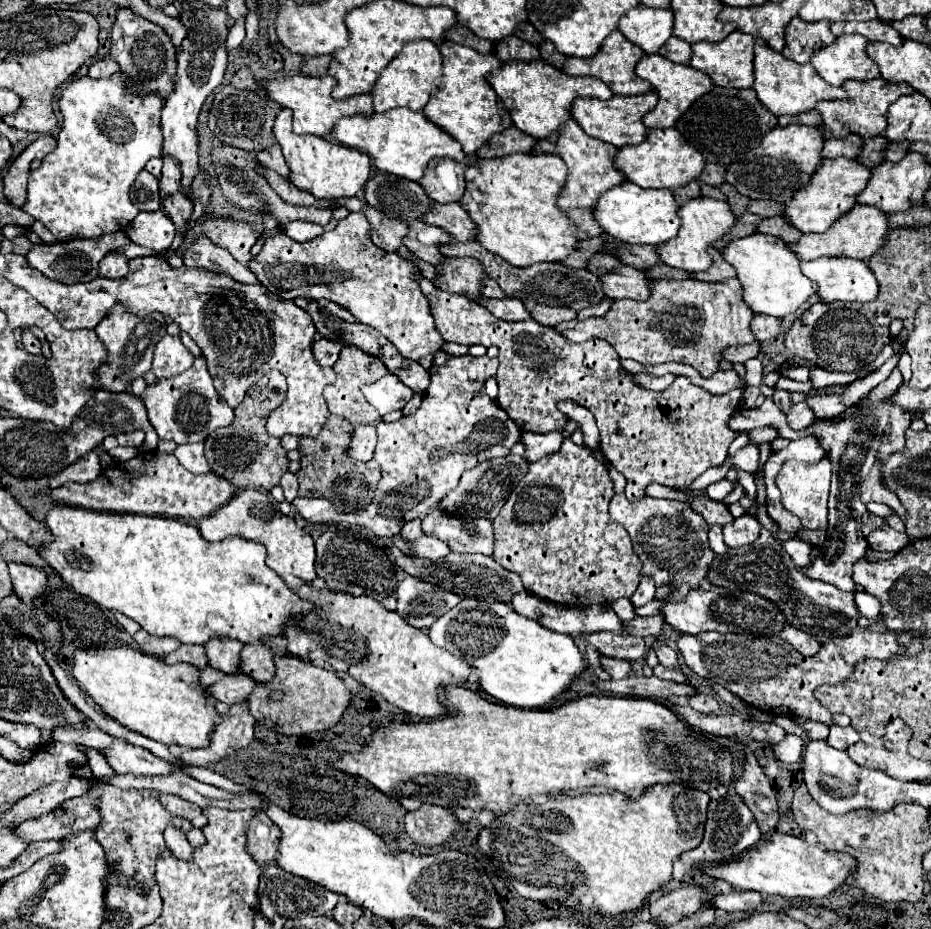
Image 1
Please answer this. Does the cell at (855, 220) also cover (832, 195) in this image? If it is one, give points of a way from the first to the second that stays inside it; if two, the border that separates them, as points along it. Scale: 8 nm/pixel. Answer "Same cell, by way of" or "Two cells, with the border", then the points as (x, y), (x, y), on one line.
Two cells, with the border (804, 233), (826, 232), (839, 218), (845, 216), (858, 203)

